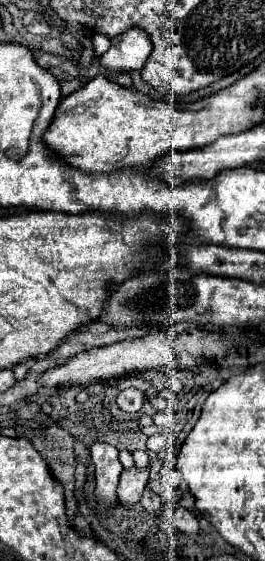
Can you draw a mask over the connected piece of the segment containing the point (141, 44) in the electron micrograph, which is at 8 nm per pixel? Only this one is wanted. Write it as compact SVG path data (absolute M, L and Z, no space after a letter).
M133 28L113 38L111 48L99 58L99 62L111 74L133 72L143 68L149 54L151 54L149 36L143 30Z

